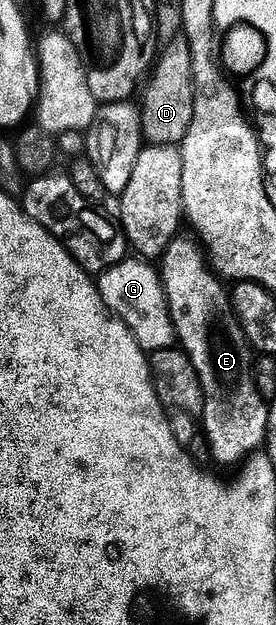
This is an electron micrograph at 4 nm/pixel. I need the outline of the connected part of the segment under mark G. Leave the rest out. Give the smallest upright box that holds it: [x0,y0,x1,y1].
[98,258,177,354]

